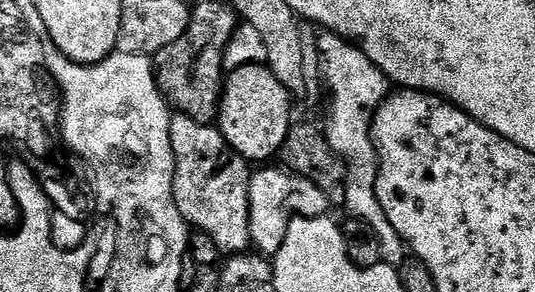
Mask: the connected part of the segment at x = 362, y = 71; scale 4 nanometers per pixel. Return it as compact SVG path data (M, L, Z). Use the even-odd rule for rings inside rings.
M334 38L323 39L320 63L329 101L331 97L331 114L327 117L327 125L325 124L327 142L347 168L342 200L347 204L347 209L351 212L348 214L352 218L369 223L369 227L377 231L383 248L383 261L398 267L408 260L409 250L401 235L397 235L393 223L389 223L385 211L381 211L381 203L377 199L379 156L375 150L375 140L371 137L371 124L375 121L375 112L389 95L389 82L372 60L364 58L362 54L347 48L342 41Z

